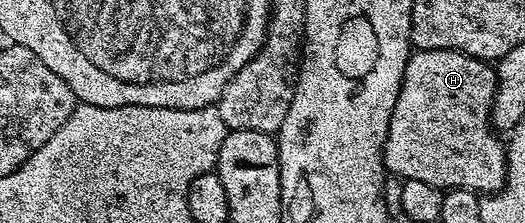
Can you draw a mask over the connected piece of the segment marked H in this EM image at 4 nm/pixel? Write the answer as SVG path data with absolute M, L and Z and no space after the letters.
M421 49L407 60L401 91L389 119L389 131L383 148L383 167L403 181L421 179L442 189L473 189L480 195L494 195L507 177L507 151L500 134L491 124L495 98L495 69L455 49Z

